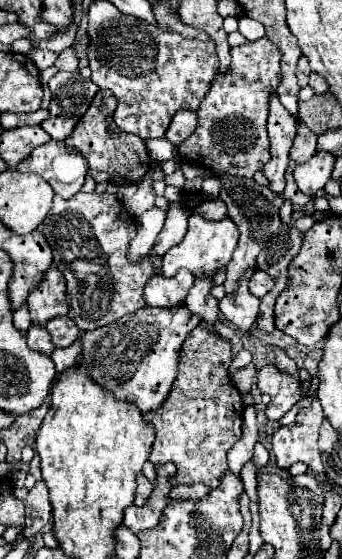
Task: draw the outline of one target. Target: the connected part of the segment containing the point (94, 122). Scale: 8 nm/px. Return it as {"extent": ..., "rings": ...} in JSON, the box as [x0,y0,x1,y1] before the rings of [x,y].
{"extent":[65,90,151,186],"rings":[[[99,90],[95,94],[91,106],[87,108],[87,112],[77,122],[77,128],[73,128],[71,136],[65,138],[65,144],[69,148],[79,150],[85,156],[85,160],[89,162],[89,174],[93,176],[95,182],[113,182],[117,186],[136,184],[127,180],[129,170],[139,165],[147,165],[149,171],[151,167],[150,157],[139,136],[125,134],[117,128],[117,124],[113,122],[115,108],[117,108],[117,98],[113,96],[113,92]]]}

